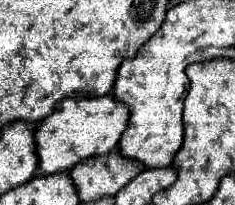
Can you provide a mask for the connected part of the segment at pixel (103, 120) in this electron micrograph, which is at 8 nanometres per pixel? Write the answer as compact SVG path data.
M112 94L100 98L66 98L54 112L44 118L34 132L36 156L38 156L38 174L60 174L70 172L78 162L108 154L120 142L120 136L128 124L128 108L118 102Z

